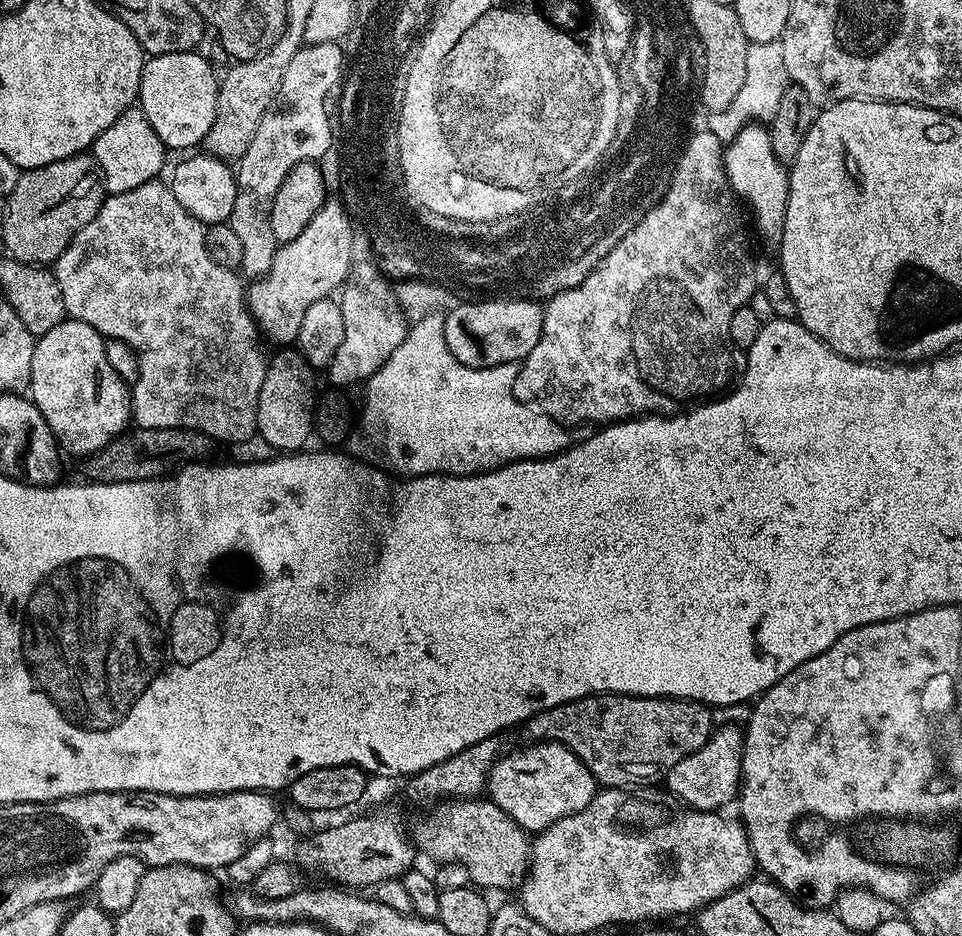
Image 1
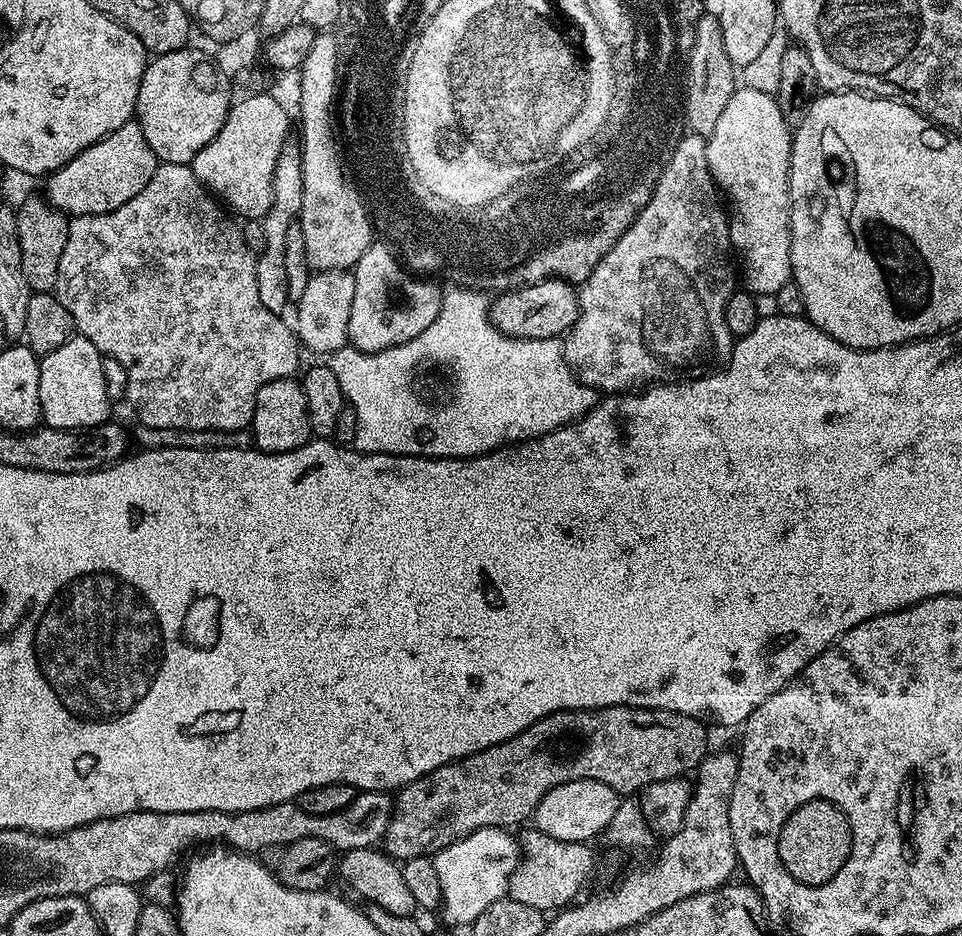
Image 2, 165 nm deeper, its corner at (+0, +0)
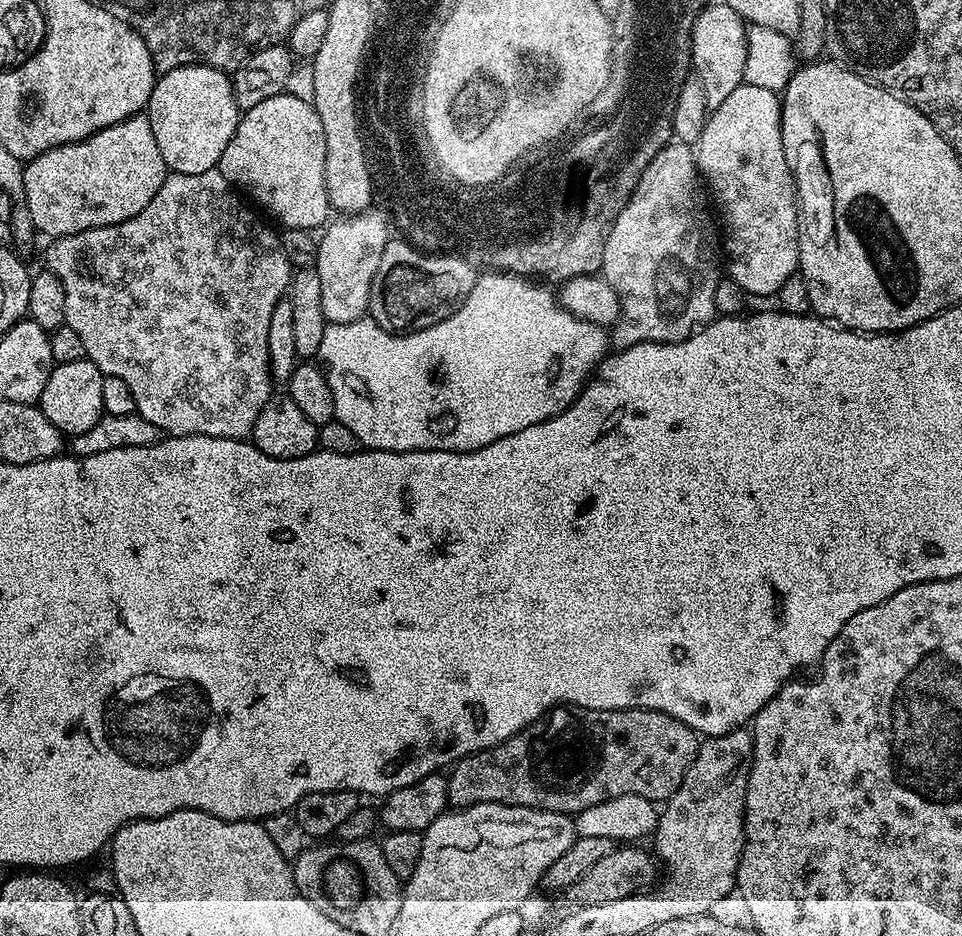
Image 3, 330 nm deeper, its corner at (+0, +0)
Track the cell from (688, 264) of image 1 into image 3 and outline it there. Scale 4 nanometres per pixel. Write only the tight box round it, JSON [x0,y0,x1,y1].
[602,142,722,349]

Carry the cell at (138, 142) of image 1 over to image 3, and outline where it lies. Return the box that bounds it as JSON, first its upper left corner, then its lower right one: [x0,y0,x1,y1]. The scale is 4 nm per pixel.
[24,114,165,238]

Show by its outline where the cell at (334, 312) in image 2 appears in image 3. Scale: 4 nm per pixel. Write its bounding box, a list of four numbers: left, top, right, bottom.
[314,210,390,324]

